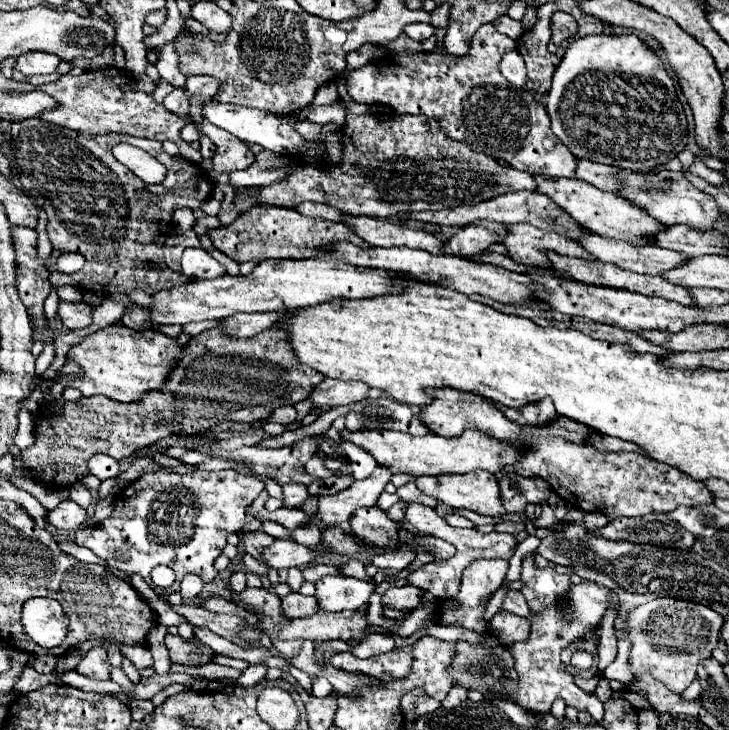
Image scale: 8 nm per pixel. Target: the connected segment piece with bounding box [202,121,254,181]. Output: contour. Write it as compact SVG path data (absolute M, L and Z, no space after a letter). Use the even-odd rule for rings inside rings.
M206 121L202 123L202 131L212 139L216 148L212 157L213 167L208 172L212 181L220 173L228 173L228 171L234 171L234 169L244 169L254 161L254 155L248 151L244 141L236 139L228 131L224 131L216 125L210 125Z

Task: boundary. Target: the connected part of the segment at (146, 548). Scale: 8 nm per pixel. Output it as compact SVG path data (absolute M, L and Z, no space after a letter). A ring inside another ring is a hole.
M160 469L154 473L146 473L126 489L116 493L112 515L98 523L96 527L82 527L76 531L76 543L80 547L92 549L98 557L102 557L110 567L120 569L128 575L140 573L144 581L158 593L168 595L170 591L180 589L180 581L188 573L200 575L206 583L212 581L218 573L212 567L214 559L222 553L226 545L228 533L238 533L244 529L246 507L262 493L264 483L256 477L246 477L236 471L192 471L192 473L176 473L168 469ZM156 565L168 565L176 573L176 581L170 589L156 587L150 579L150 571Z

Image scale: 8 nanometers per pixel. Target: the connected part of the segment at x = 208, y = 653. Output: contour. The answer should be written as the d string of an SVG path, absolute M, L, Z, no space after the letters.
M166 635L164 639L168 651L170 651L170 661L172 663L182 663L182 665L194 665L194 667L202 667L206 663L214 661L214 651L204 645L198 637L192 637L188 641L184 641L180 635Z

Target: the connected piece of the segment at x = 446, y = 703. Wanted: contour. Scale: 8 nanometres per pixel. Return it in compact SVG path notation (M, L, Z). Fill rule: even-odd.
M452 687L448 697L442 701L442 707L450 709L450 707L456 707L456 705L464 703L466 699L468 699L468 689L464 689L464 687Z

